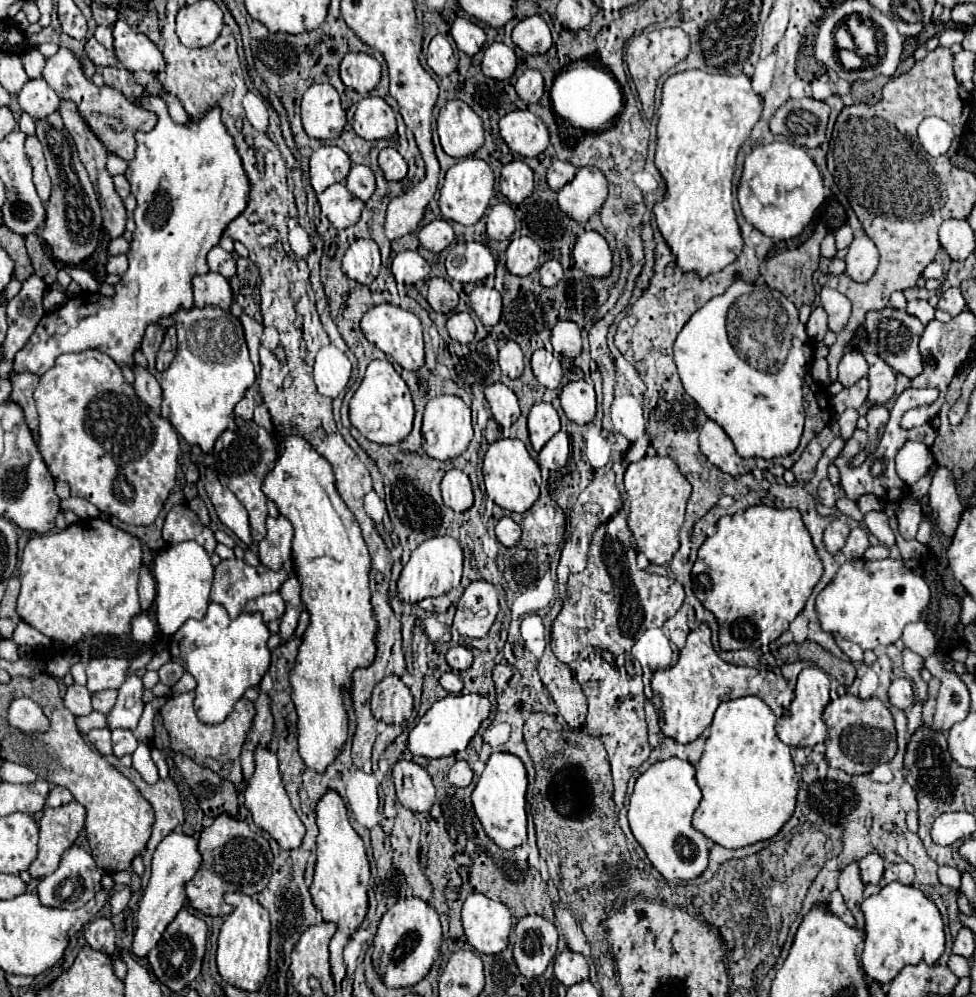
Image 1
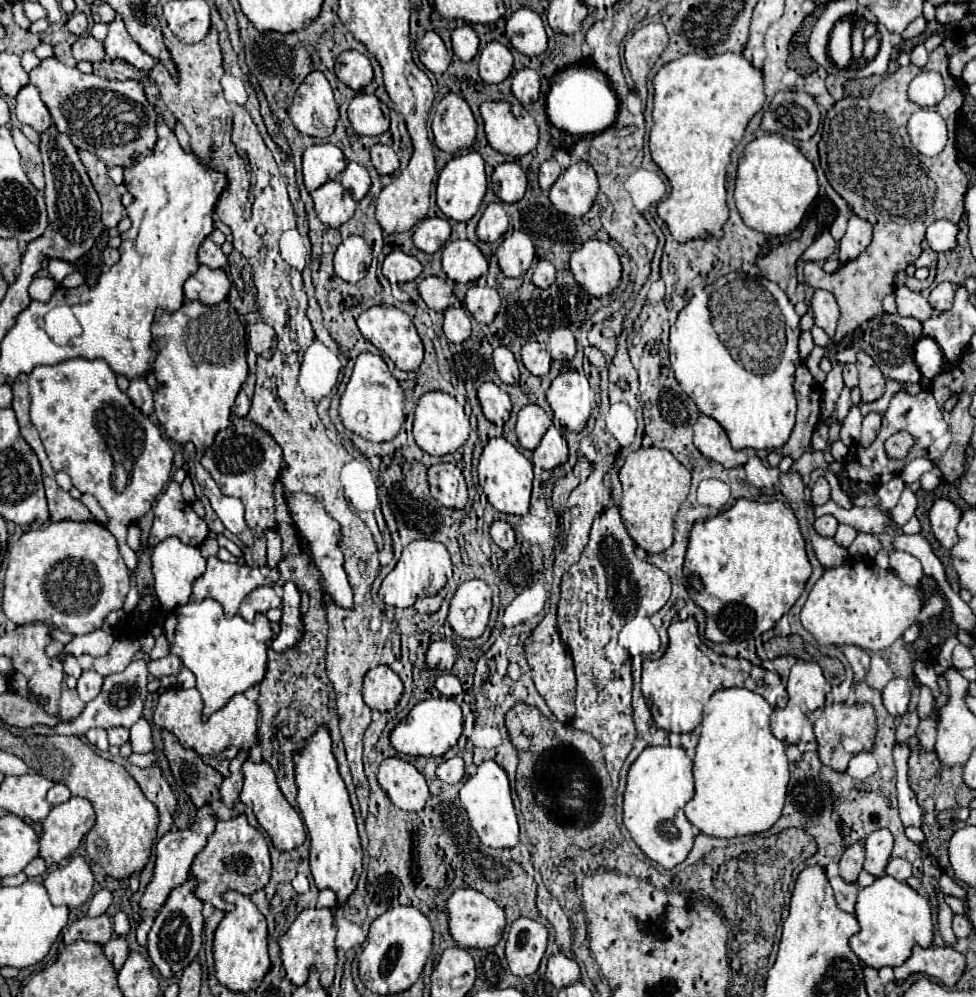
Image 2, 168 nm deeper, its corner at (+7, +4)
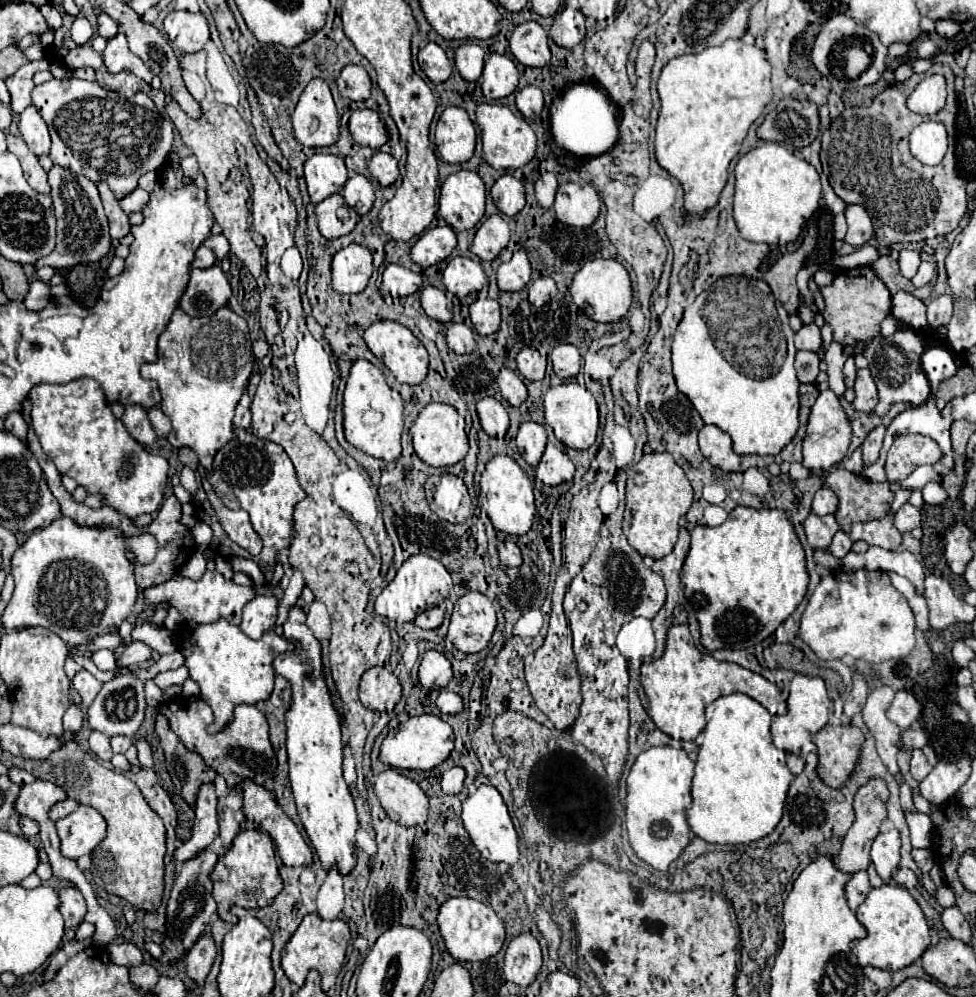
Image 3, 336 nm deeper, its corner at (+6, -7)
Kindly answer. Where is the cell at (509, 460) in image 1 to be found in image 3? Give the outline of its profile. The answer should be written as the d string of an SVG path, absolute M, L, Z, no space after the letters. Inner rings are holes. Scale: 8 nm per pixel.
M494 456L486 464L486 470L480 476L480 502L482 502L482 508L486 510L488 518L492 520L494 528L498 528L506 534L514 534L514 536L526 534L530 530L534 514L536 514L532 480L510 456Z

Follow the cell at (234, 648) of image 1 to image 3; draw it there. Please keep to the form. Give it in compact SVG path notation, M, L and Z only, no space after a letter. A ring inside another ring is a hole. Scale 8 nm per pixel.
M224 618L212 624L194 626L180 636L180 650L184 650L186 658L184 666L190 670L190 678L200 686L200 698L214 712L214 722L208 726L210 734L220 732L232 720L234 706L268 700L274 688L272 660L280 652L292 648L294 646L286 638L274 634L274 630L264 632L260 640L252 640L238 626L224 622Z

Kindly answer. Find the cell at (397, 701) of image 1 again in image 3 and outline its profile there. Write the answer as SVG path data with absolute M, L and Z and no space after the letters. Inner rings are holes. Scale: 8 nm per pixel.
M382 666L370 668L360 680L360 702L374 712L392 712L402 698L398 678Z

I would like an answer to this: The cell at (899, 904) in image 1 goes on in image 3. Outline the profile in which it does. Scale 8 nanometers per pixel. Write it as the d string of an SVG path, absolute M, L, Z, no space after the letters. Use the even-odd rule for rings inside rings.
M884 884L870 890L866 900L858 906L856 916L860 924L868 930L868 936L852 942L852 952L856 954L860 966L874 966L880 970L896 972L904 966L910 966L922 956L930 946L930 928L918 906L918 902L902 888L894 884Z

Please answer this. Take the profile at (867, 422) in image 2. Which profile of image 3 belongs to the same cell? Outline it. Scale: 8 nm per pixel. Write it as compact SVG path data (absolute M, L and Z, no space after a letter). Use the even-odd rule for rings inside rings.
M876 426L876 428L866 436L866 440L864 440L864 444L862 444L862 454L864 454L862 458L864 458L864 466L870 466L870 464L876 462L878 452L880 452L880 448L882 448L884 432L886 432L884 426Z

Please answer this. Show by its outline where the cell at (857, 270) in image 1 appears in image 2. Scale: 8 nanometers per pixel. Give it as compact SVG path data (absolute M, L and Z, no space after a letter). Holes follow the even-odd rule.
M853 215L849 219L847 233L839 241L839 261L841 265L855 259L871 243L871 223L863 217Z

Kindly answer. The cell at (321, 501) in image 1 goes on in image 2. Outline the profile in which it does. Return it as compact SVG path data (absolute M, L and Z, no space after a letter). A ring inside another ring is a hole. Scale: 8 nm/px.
M307 493L287 497L287 507L289 507L295 527L299 529L299 533L311 547L313 565L317 567L317 571L323 579L321 589L325 593L329 593L335 599L335 603L339 603L341 607L353 607L353 591L351 591L351 585L347 583L347 575L343 571L343 553L339 551L339 545L337 545L339 543L339 523L335 523L335 519L331 519L323 511L323 507L319 507L319 501Z

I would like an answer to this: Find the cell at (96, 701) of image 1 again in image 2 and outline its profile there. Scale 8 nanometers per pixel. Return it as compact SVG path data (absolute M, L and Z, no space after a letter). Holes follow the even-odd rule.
M83 671L81 677L79 677L79 681L77 681L77 693L87 703L87 701L95 699L95 695L99 695L101 685L103 685L103 677L99 673L95 673L95 671Z

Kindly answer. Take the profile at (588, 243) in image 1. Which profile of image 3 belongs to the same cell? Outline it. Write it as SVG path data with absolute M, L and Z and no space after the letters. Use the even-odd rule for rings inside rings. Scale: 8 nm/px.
M600 258L600 260L586 262L574 274L570 292L572 292L572 300L578 304L578 308L596 322L616 322L628 312L628 308L632 304L630 276L628 276L626 268L616 260Z

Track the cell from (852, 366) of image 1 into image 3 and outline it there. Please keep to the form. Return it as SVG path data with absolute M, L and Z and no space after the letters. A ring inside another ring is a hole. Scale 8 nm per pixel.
M832 390L820 392L820 396L810 412L808 430L804 436L804 460L802 460L802 464L810 470L818 470L818 468L828 470L828 468L836 466L846 456L846 450L850 446L850 434L852 434L852 428L848 424L848 418L846 418L842 406L840 406L838 396Z

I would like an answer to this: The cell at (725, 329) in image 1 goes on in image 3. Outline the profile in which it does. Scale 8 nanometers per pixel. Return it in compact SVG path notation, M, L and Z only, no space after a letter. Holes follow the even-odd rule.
M728 276L728 278L718 280L708 290L704 290L694 300L694 304L686 306L684 318L678 324L678 328L674 332L674 342L672 342L672 368L674 368L674 378L676 378L676 384L678 384L678 390L692 402L692 406L698 410L698 414L702 416L702 420L706 424L714 424L714 426L718 426L720 430L724 430L726 434L732 436L732 444L734 444L736 454L776 456L794 438L794 434L798 430L798 386L800 386L800 382L796 378L796 370L794 370L794 356L796 356L794 330L790 328L788 314L786 314L784 306L772 296L770 286L766 282L748 280L748 278L742 278L742 276Z

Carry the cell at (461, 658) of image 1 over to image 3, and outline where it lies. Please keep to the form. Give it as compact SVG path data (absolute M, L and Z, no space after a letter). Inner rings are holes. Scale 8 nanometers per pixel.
M428 650L420 660L418 678L426 690L444 688L452 680L452 664L448 662L448 658L442 652Z

